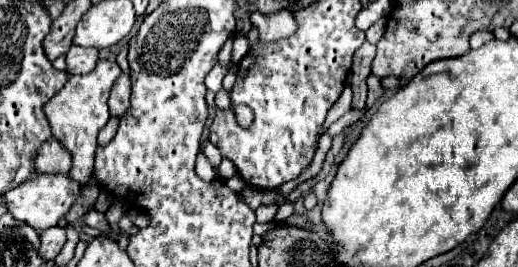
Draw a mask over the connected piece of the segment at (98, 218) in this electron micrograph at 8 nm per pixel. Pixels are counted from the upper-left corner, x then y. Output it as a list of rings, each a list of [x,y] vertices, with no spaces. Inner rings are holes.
[[[91,209],[91,211],[87,213],[87,219],[85,219],[85,223],[87,223],[89,227],[93,227],[93,229],[99,229],[99,231],[109,231],[109,229],[111,229],[109,221],[105,219],[105,213],[101,213],[101,211],[95,211],[95,209]]]

